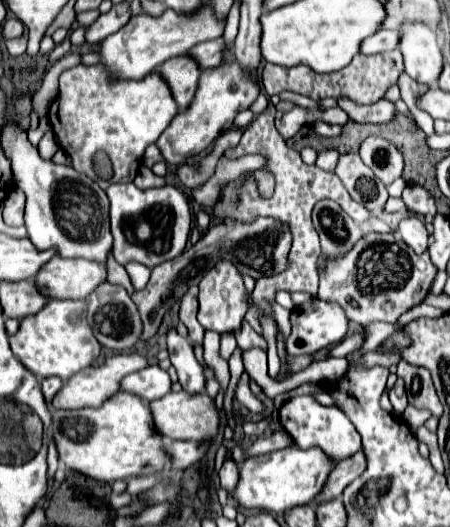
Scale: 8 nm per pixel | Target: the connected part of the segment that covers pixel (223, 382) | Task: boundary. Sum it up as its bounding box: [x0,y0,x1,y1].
[203,332,231,392]

